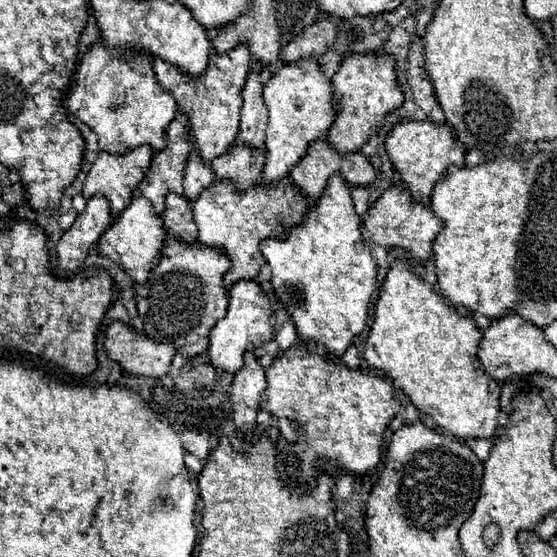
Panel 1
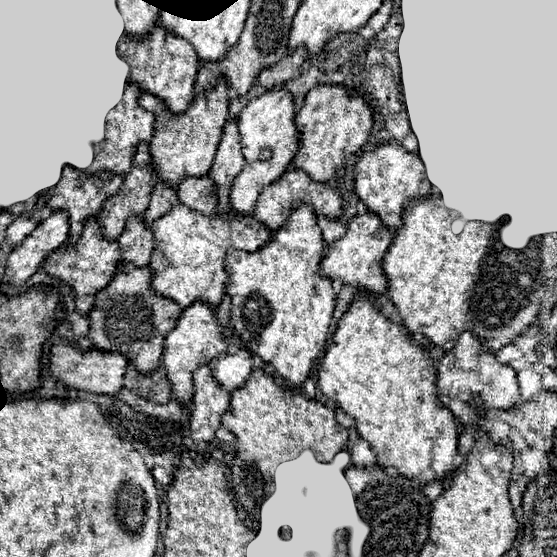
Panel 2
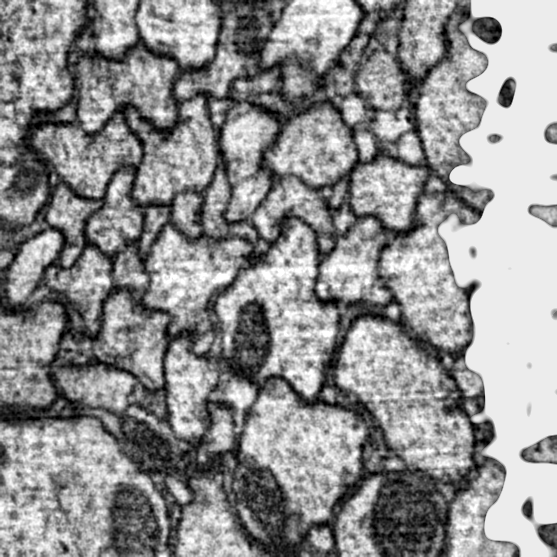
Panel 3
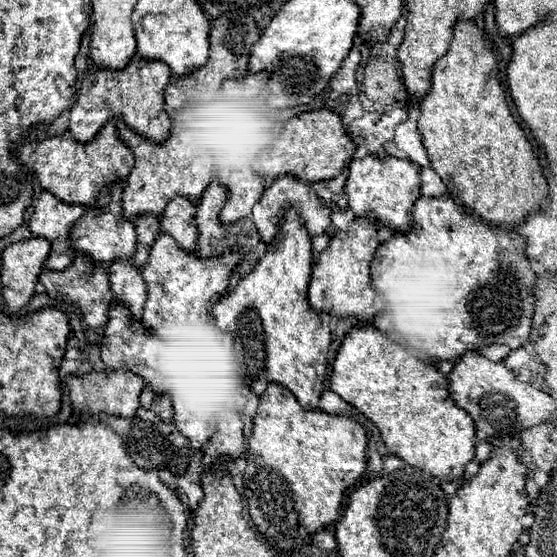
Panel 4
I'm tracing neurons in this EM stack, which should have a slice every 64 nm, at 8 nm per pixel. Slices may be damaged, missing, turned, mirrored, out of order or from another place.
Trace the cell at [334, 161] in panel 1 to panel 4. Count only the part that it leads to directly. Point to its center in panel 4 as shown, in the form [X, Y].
[282, 195]

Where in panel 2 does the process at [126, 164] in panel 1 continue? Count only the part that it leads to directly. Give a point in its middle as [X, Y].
[84, 200]

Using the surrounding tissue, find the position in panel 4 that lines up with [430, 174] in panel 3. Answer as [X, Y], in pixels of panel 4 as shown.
[429, 169]

